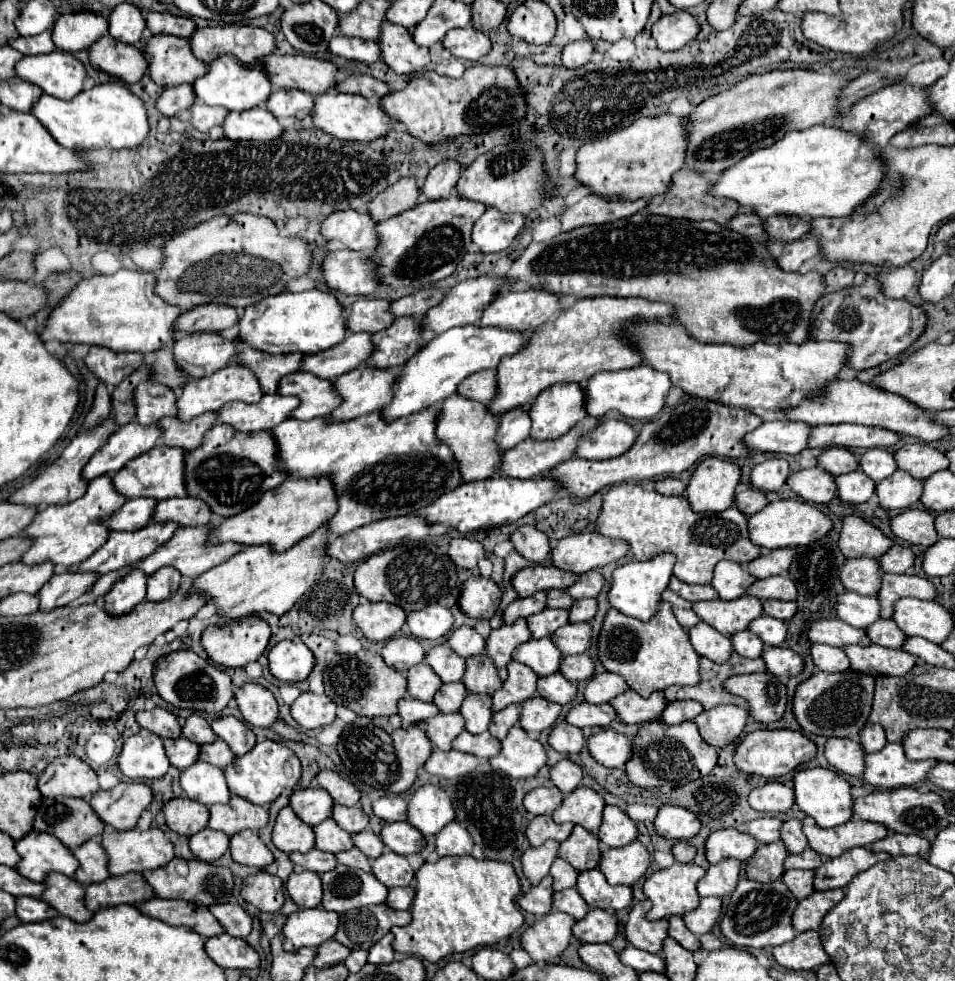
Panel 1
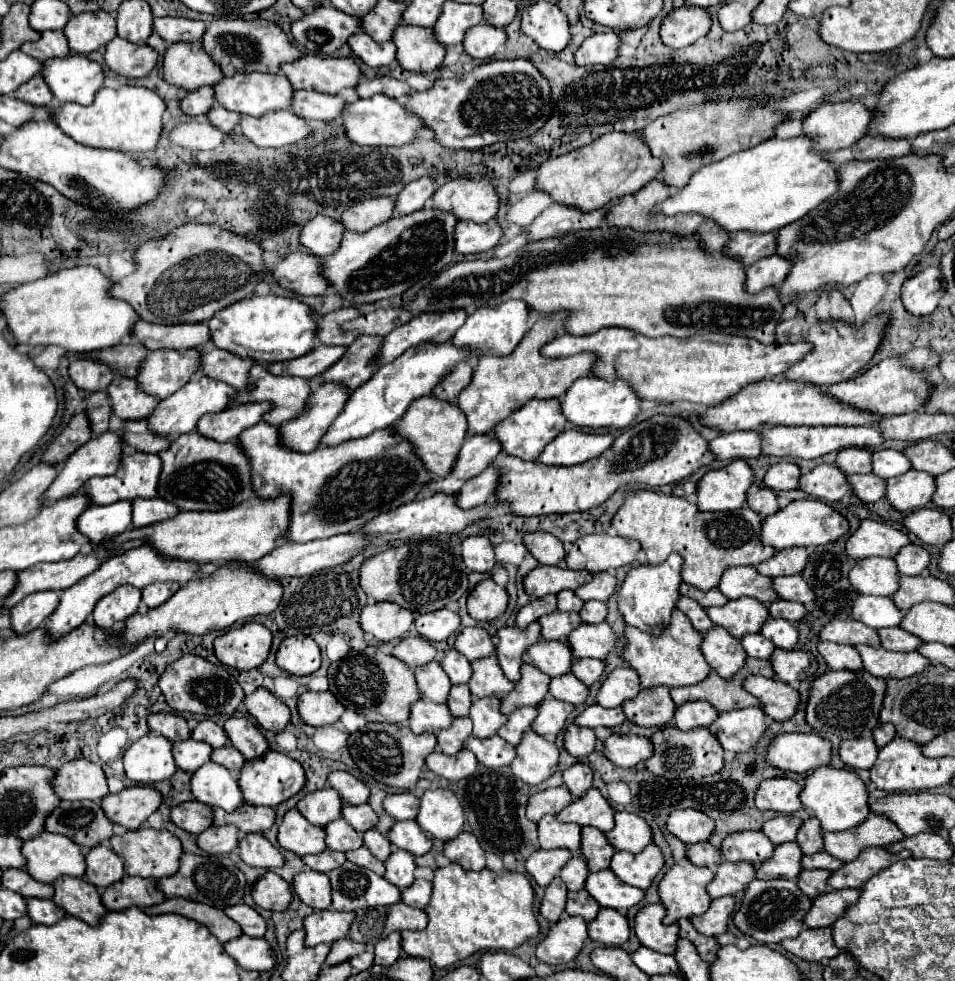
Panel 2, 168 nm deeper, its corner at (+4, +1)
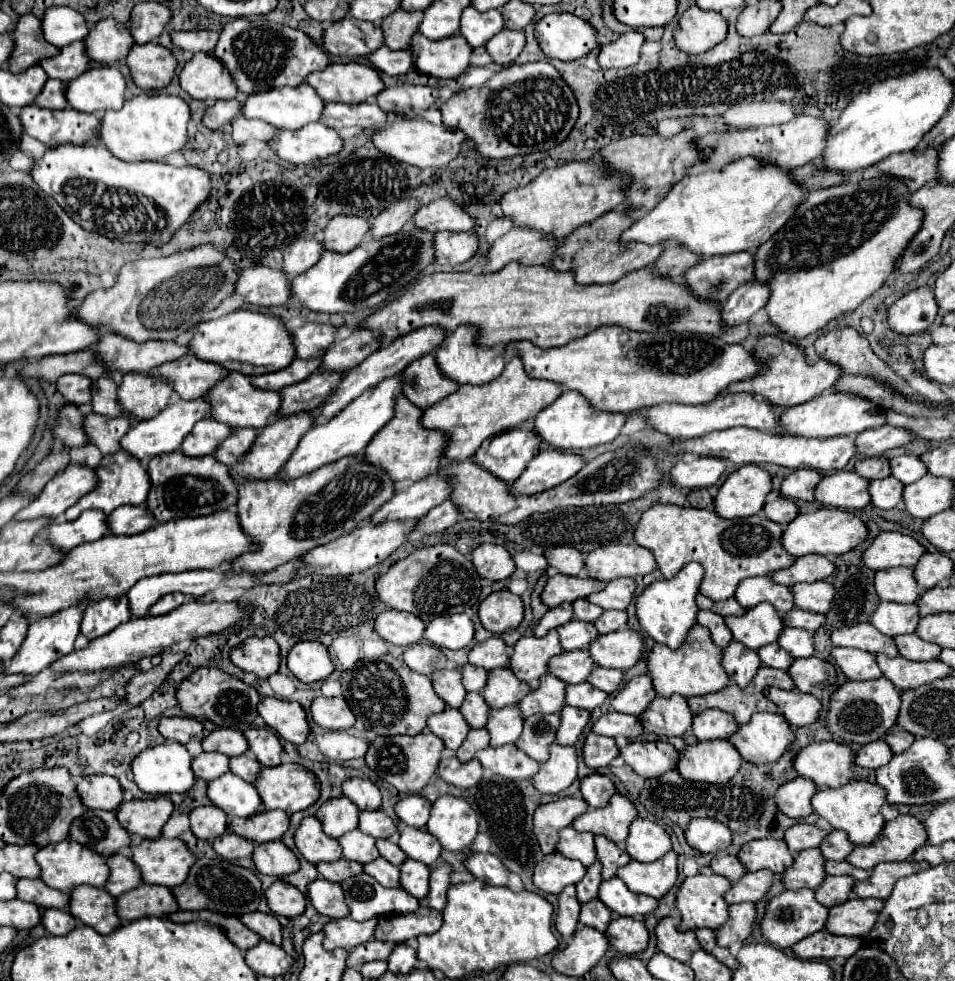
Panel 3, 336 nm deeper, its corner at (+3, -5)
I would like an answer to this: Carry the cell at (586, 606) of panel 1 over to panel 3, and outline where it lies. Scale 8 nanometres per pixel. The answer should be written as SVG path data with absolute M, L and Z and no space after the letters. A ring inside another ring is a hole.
M605 610L601 614L601 618L597 618L597 622L593 622L597 626L599 634L609 634L621 628L627 628L627 612L619 612L619 610Z

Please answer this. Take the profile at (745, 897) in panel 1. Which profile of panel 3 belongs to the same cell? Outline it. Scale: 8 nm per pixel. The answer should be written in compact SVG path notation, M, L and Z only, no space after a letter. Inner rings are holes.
M783 890L767 902L765 916L759 922L761 934L777 948L789 948L803 940L805 936L823 930L827 920L827 908L815 900L813 890Z

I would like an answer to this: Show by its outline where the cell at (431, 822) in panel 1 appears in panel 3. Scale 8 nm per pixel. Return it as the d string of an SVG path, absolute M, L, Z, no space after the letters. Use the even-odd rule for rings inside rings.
M439 796L431 806L427 830L445 850L465 850L477 834L477 814L457 796Z

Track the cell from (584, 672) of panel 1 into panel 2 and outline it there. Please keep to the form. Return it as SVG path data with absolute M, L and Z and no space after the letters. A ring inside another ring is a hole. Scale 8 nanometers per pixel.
M584 658L584 660L576 660L572 666L572 674L582 680L586 686L592 686L594 682L598 682L604 674L606 664L602 660L592 660L592 658Z

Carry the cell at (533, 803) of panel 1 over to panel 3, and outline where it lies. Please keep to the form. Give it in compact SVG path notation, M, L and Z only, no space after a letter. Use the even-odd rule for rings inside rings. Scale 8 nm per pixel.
M569 796L549 804L541 804L533 814L533 830L541 850L545 854L551 854L557 844L557 832L569 826L587 808L589 806L583 798L569 798Z

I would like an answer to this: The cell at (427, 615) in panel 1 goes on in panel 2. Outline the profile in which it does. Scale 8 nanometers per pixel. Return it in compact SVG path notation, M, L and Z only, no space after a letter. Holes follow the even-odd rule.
M448 608L420 614L414 622L418 634L430 642L434 640L446 640L450 634L456 634L460 630L460 616L458 612L452 612Z

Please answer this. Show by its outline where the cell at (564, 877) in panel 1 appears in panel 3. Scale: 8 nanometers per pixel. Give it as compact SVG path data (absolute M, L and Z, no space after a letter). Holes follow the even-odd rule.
M593 862L593 866L587 866L585 878L577 882L577 900L589 902L597 898L597 888L601 884L601 862Z

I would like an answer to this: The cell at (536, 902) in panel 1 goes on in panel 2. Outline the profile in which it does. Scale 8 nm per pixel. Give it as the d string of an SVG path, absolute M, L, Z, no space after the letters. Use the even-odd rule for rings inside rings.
M556 878L546 888L546 894L544 894L544 900L542 900L542 906L540 906L540 914L548 922L554 924L556 920L560 920L566 914L566 894L568 894L568 888L560 878Z

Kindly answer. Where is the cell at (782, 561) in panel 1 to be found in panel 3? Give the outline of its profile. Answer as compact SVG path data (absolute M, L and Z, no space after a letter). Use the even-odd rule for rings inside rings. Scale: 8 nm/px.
M807 554L807 556L795 558L793 566L789 566L785 570L777 570L777 574L771 574L771 580L777 584L793 586L799 582L825 580L833 574L833 570L835 570L835 564L827 556Z

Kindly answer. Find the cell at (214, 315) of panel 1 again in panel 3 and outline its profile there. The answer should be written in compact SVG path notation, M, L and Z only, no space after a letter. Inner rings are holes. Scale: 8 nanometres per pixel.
M113 330L101 334L97 344L99 358L113 372L149 372L165 362L173 362L189 352L189 346L177 342L155 342L147 340L143 344L133 342Z

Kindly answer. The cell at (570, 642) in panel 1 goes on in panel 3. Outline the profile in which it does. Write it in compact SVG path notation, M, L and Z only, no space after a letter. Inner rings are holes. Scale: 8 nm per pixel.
M617 630L599 636L589 644L589 652L597 666L627 670L637 664L643 654L643 638L631 630Z

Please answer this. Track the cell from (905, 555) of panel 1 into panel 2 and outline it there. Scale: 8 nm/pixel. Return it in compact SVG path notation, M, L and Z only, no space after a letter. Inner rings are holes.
M908 544L904 550L900 550L900 554L894 560L902 576L920 576L930 564L930 552L922 546Z

